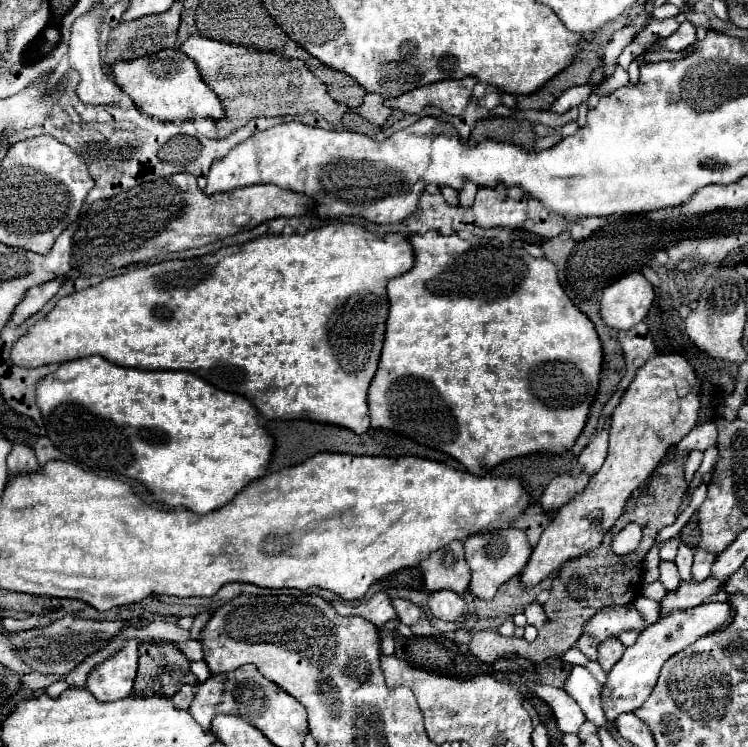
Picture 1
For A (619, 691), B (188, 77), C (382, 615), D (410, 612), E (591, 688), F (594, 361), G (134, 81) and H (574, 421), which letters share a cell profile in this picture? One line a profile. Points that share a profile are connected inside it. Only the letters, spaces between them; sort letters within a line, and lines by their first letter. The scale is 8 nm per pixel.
A
B G
C
D
E
F H

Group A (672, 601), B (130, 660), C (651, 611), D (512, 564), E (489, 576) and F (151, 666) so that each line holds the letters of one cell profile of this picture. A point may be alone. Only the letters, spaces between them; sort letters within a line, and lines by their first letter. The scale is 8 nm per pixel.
A
B
C
D E
F

